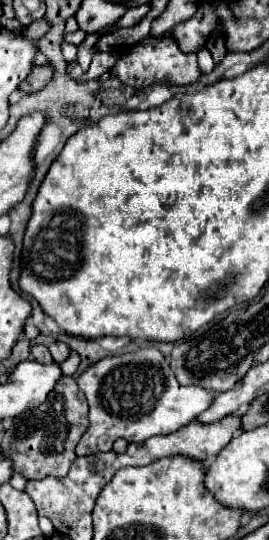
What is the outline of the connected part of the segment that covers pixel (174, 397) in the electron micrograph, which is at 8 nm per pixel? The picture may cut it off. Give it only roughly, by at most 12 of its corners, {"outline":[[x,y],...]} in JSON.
{"outline":[[157,348],[77,378],[89,426],[77,456],[193,422],[215,398],[181,386]]}

